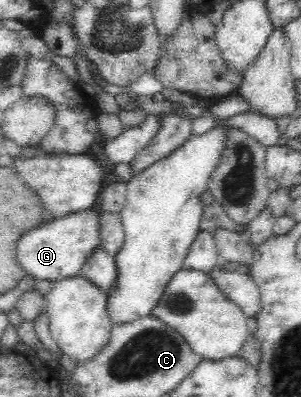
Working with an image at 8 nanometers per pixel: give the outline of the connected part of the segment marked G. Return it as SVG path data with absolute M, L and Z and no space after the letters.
M91 209L45 221L19 239L17 262L35 279L57 281L80 276L83 265L100 248L99 213Z

